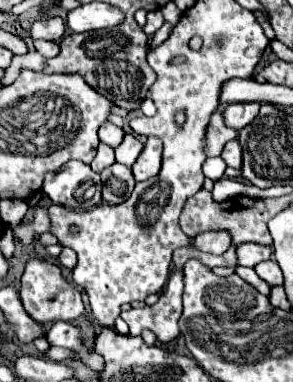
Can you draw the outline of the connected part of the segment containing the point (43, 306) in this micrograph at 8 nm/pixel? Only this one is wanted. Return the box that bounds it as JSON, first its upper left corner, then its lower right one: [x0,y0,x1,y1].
[21,259,83,323]

